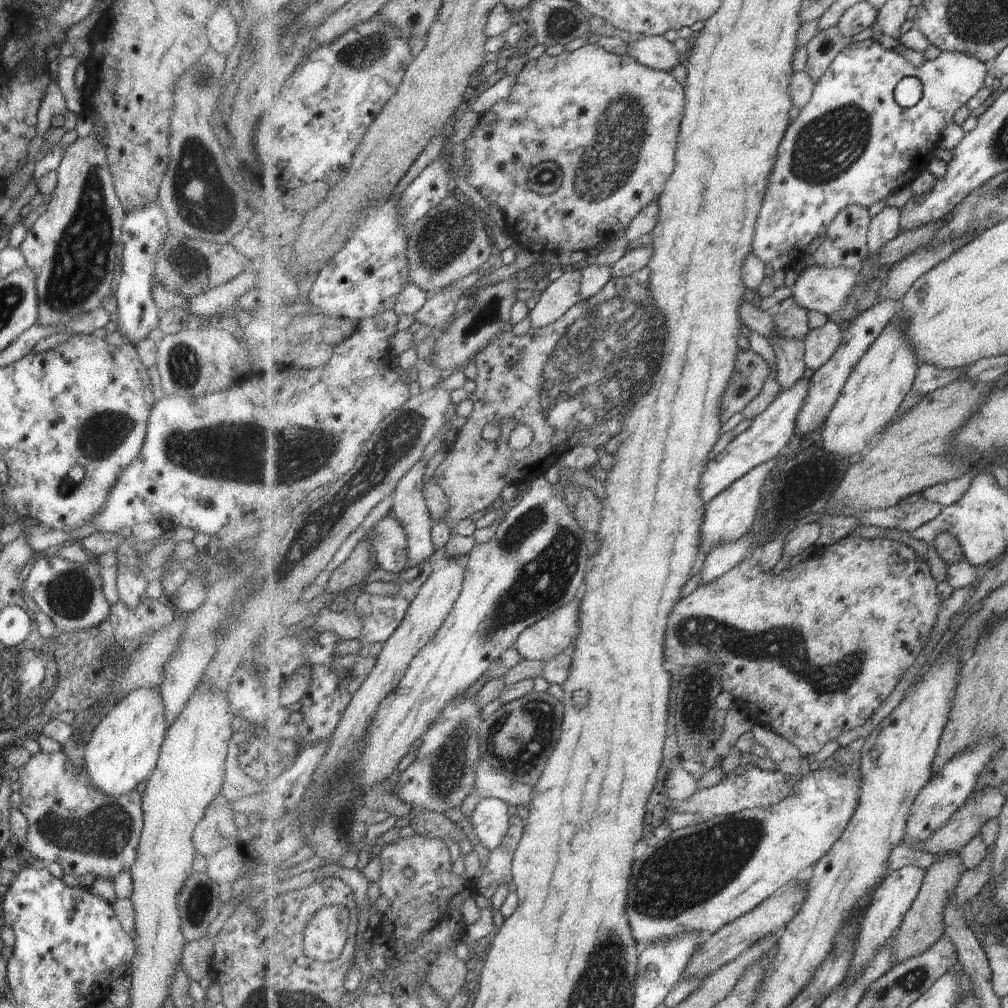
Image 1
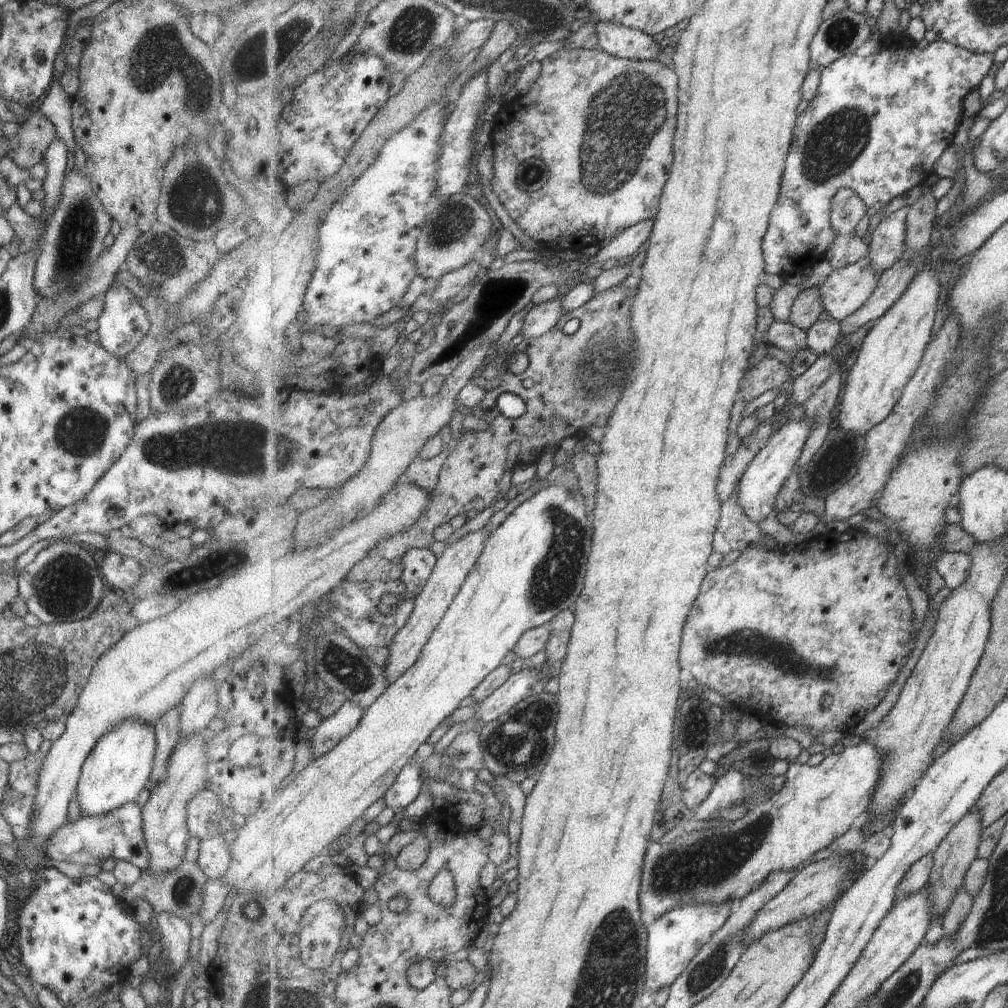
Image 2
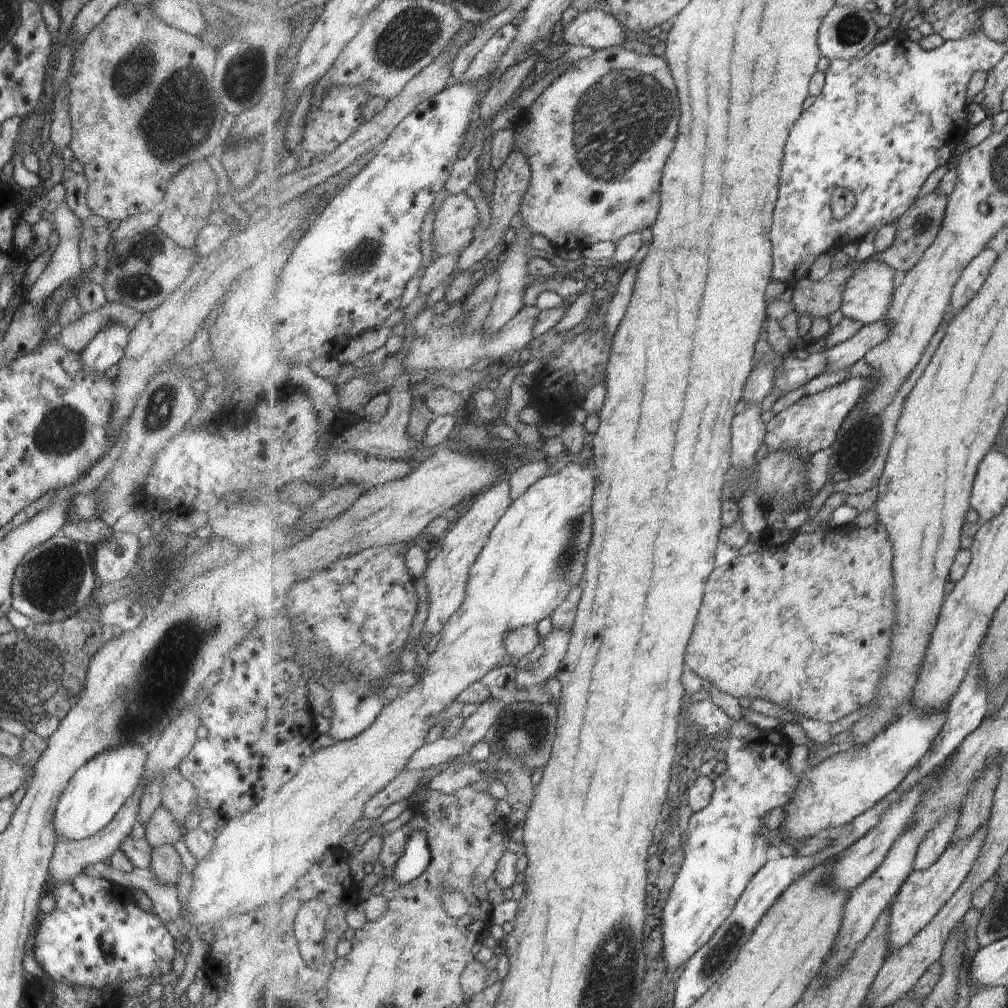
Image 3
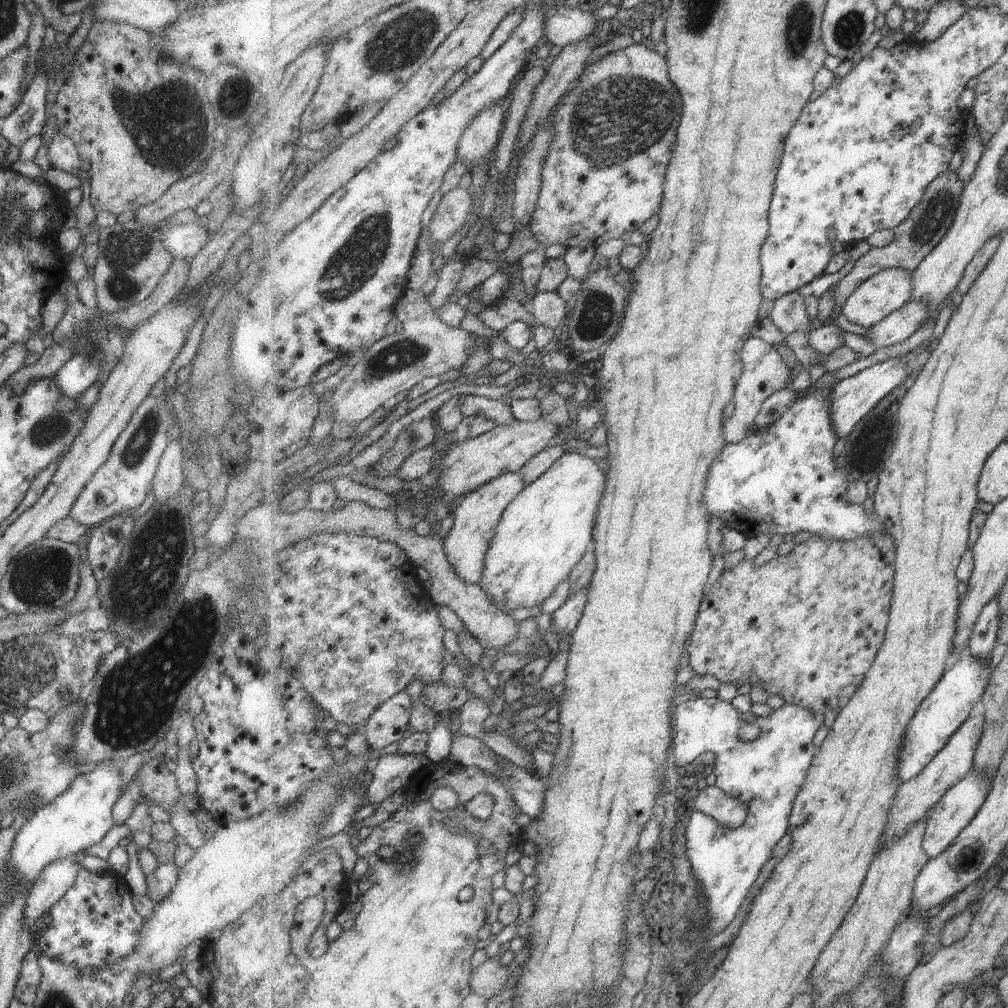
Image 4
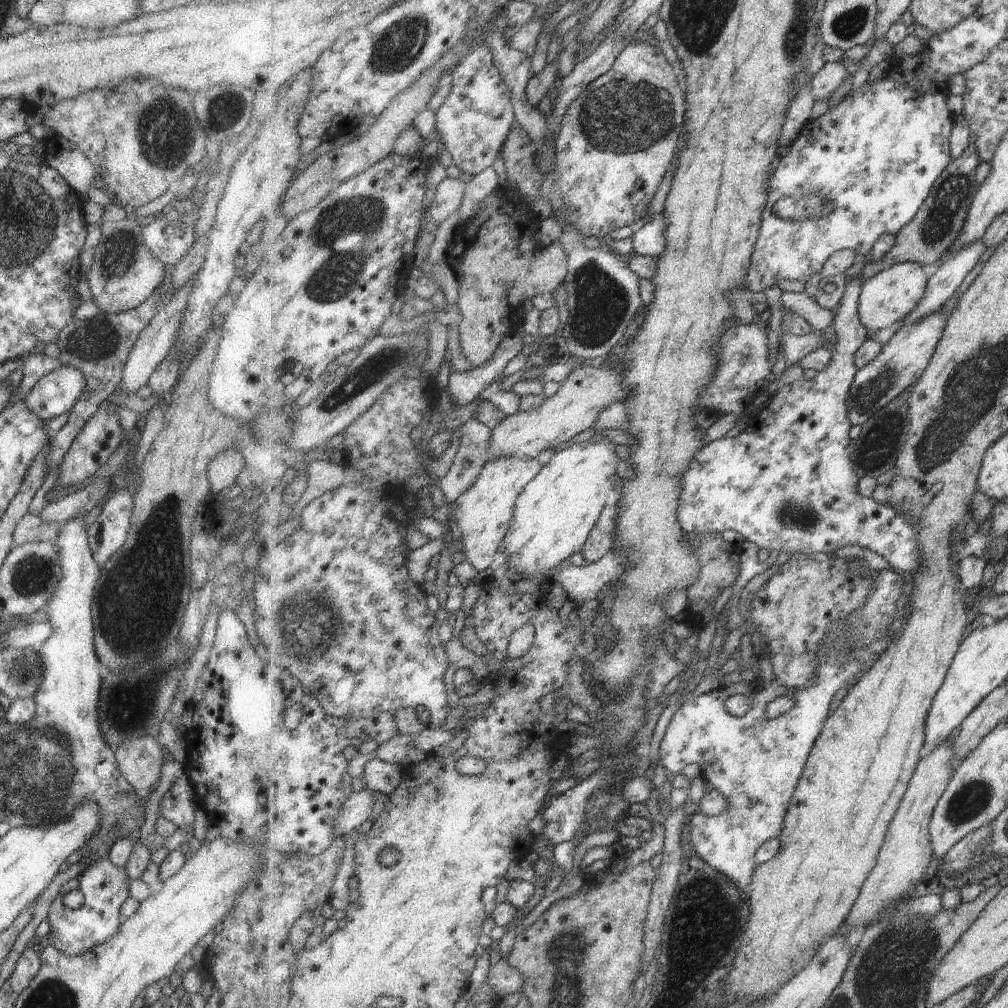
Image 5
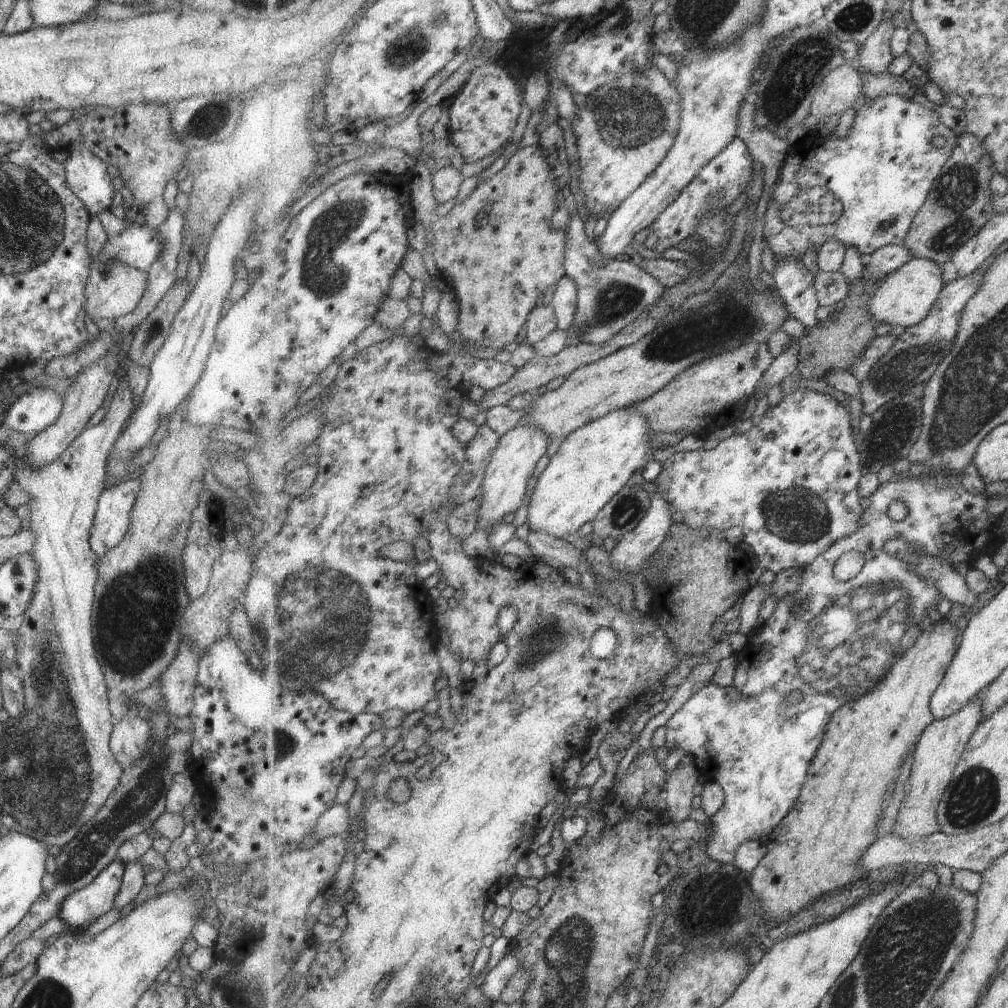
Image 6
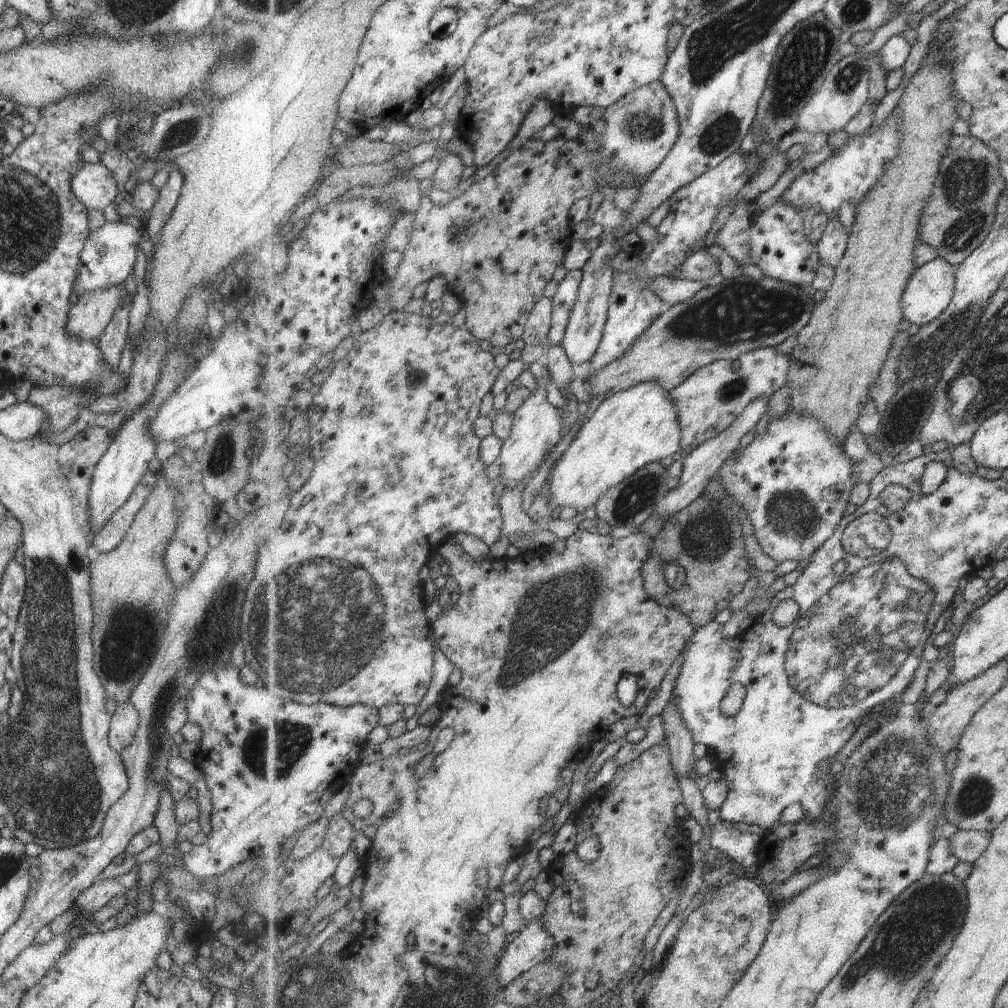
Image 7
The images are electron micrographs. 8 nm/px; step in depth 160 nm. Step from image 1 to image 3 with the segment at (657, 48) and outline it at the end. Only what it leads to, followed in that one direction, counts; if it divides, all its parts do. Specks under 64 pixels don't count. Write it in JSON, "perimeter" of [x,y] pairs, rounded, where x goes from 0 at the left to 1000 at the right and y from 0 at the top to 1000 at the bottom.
{"perimeter":[[[593,8],[574,14],[561,31],[554,31],[554,39],[564,44],[577,44],[587,49],[607,49],[622,40],[618,25],[605,13]]]}

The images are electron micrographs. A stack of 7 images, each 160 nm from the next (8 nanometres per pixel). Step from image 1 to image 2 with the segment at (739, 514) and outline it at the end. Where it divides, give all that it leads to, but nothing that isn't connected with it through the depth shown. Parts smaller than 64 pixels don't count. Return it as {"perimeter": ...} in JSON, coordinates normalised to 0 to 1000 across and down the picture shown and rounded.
{"perimeter":[[[801,415],[793,419],[781,417],[777,422],[774,421],[763,438],[755,445],[755,448],[736,470],[732,478],[734,483],[730,493],[743,516],[753,520],[755,516],[762,515],[769,510],[767,504],[769,504],[771,492],[773,492],[779,476],[785,472],[787,462],[792,460],[799,439],[802,438],[803,430],[806,429],[806,423]]]}

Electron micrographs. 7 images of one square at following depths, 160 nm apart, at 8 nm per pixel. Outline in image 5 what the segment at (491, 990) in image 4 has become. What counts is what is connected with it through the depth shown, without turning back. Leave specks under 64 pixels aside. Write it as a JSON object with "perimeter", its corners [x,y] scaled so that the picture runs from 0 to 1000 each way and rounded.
{"perimeter":[[[497,950],[483,964],[481,974],[484,974],[490,986],[493,988],[492,993],[503,990],[511,984],[517,982],[521,969],[515,964],[504,952]]]}

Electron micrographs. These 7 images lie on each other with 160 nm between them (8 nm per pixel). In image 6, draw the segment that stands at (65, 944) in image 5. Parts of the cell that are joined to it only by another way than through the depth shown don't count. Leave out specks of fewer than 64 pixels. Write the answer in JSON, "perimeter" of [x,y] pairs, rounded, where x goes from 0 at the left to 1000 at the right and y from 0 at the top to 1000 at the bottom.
{"perimeter":[[[114,851],[108,854],[108,857],[105,857],[88,877],[69,885],[63,891],[56,909],[66,919],[65,924],[80,927],[79,924],[83,924],[90,915],[94,915],[100,907],[104,907],[113,899],[114,888],[119,884],[122,864],[123,856]]]}

